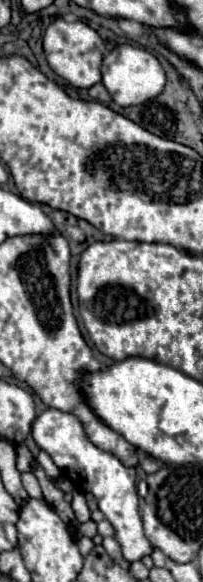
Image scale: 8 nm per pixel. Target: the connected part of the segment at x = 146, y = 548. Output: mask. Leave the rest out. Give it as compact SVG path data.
M46 408L32 426L32 436L36 444L46 450L54 464L62 470L62 474L74 484L80 492L90 492L98 500L100 510L104 512L106 520L114 528L114 538L120 544L122 556L126 562L142 560L144 556L152 554L152 544L146 540L138 510L138 494L136 494L136 470L126 468L116 456L96 448L88 442L80 420L74 414L60 412L54 408Z

